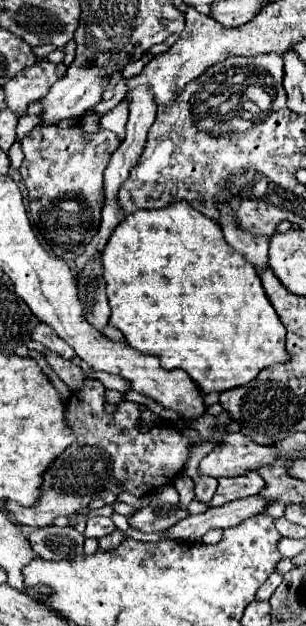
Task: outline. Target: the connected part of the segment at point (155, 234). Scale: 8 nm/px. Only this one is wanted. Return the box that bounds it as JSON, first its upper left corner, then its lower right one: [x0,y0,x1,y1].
[103,201,289,393]

